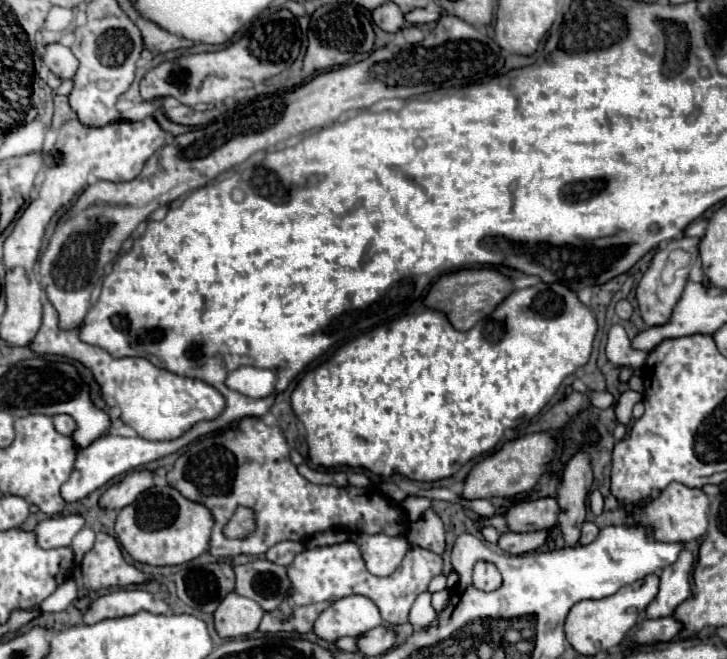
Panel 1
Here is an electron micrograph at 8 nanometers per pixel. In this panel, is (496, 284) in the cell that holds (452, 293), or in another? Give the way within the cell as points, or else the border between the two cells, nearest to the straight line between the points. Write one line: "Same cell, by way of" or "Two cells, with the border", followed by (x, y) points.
Same cell, by way of (474, 288)

